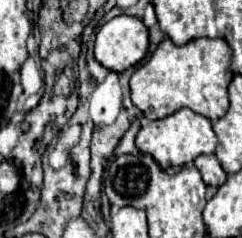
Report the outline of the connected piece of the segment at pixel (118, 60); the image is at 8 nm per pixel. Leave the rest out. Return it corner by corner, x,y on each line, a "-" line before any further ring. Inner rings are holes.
117,16
105,22
95,36
95,58
113,72
123,72
143,60
149,46
149,30
135,16

